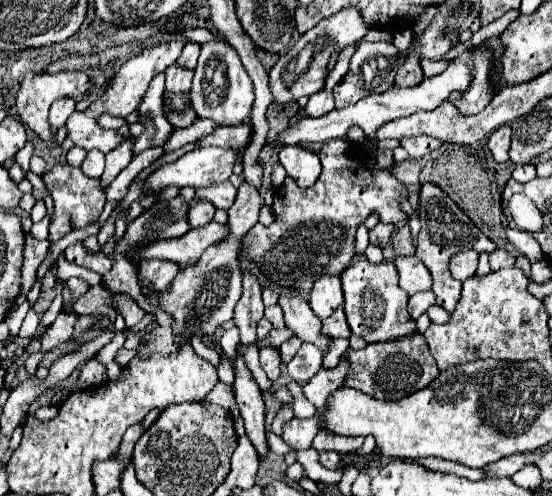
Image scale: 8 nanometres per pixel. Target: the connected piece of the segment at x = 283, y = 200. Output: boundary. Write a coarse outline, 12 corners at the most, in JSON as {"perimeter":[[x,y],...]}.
{"perimeter":[[332,139],[322,173],[276,189],[274,223],[242,253],[310,293],[354,259],[368,215],[404,221],[408,189],[362,147]]}

